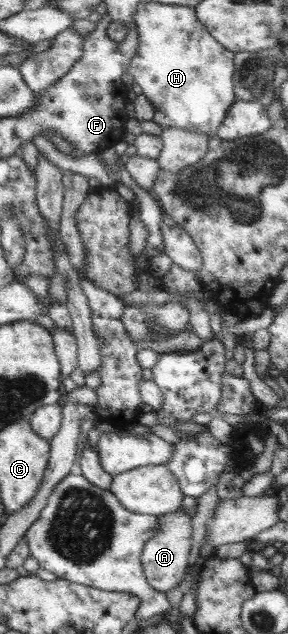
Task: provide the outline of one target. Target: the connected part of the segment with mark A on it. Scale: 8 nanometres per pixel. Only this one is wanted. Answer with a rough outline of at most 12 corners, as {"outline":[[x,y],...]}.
{"outline":[[159,515],[141,552],[157,593],[173,588],[187,564],[191,516]]}

